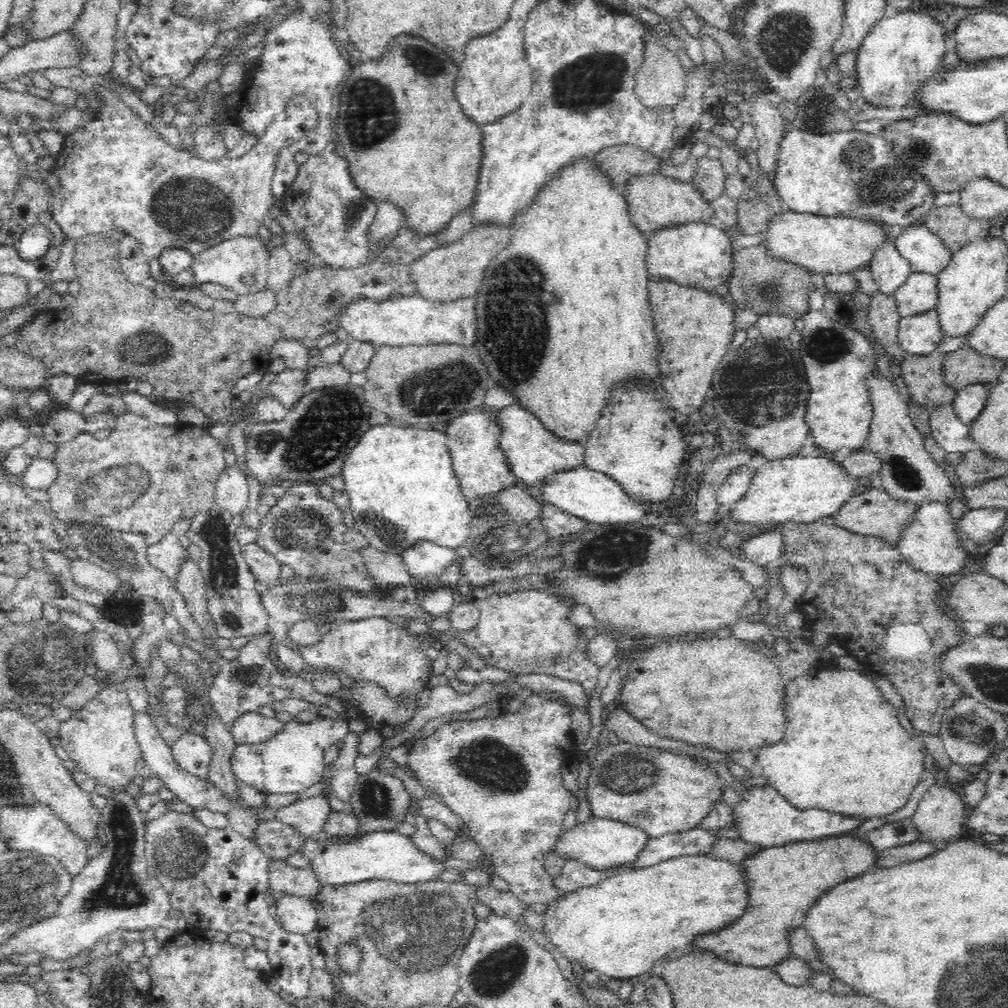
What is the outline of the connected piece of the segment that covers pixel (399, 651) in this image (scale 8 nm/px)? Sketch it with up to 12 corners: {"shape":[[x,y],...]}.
{"shape":[[386,617],[332,623],[299,648],[320,671],[380,683],[431,684],[420,642]]}

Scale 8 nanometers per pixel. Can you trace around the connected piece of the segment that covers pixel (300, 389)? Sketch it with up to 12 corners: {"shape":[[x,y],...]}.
{"shape":[[307,372],[278,373],[269,386],[284,408],[292,410],[308,390]]}

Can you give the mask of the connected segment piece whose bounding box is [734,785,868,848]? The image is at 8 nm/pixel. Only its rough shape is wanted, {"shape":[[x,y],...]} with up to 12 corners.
{"shape":[[771,785],[734,807],[744,841],[766,848],[858,834],[867,818],[803,810]]}

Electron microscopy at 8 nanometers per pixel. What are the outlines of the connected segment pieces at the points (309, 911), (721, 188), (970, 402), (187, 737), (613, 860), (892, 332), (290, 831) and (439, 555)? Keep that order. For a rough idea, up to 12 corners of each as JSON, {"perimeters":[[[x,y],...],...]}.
{"perimeters":[[[282,894],[273,904],[282,928],[304,935],[319,927],[308,897]],[[719,157],[698,160],[692,181],[712,202],[726,193],[728,173]],[[991,383],[960,389],[953,402],[962,422],[972,425],[984,412]],[[185,731],[171,747],[180,767],[207,778],[211,746]],[[594,816],[554,852],[600,870],[638,862],[644,826]],[[893,296],[873,297],[873,335],[901,374],[910,354],[902,314]],[[282,821],[258,824],[255,841],[273,860],[300,853],[308,833]],[[420,542],[402,557],[414,575],[443,576],[458,560],[456,549]]]}

